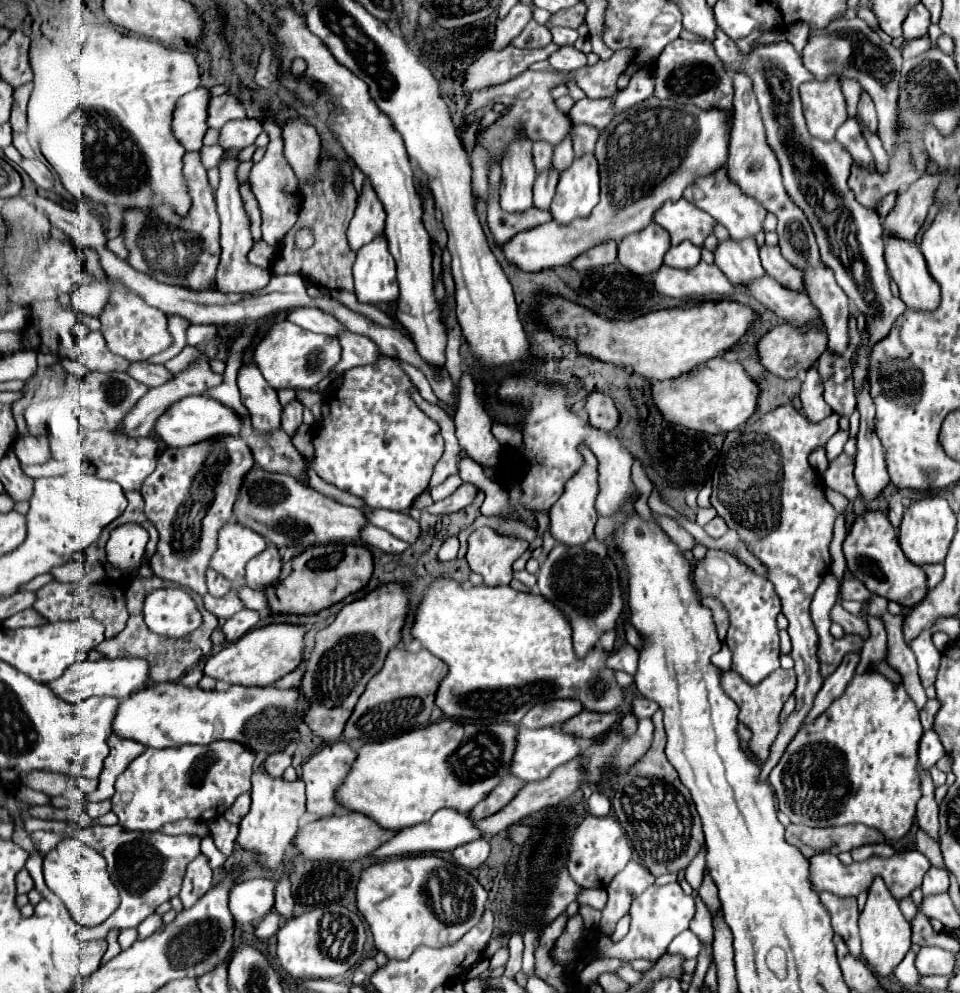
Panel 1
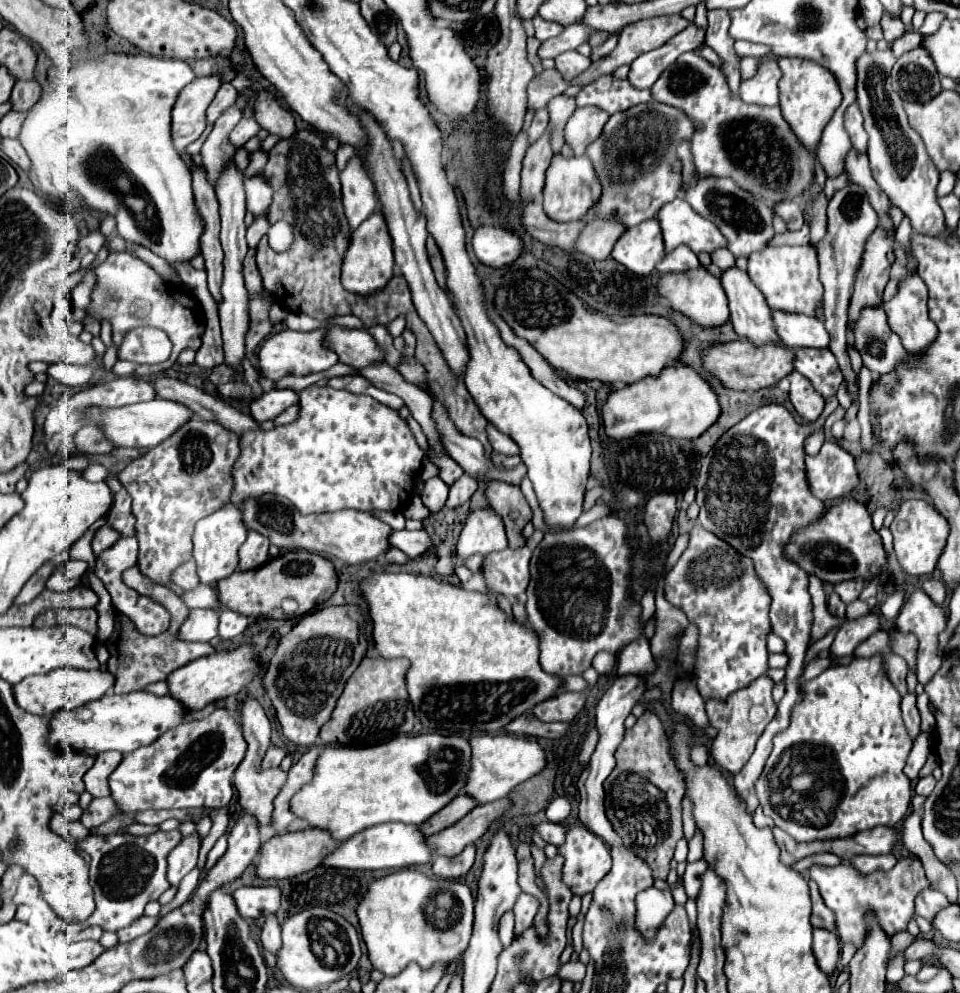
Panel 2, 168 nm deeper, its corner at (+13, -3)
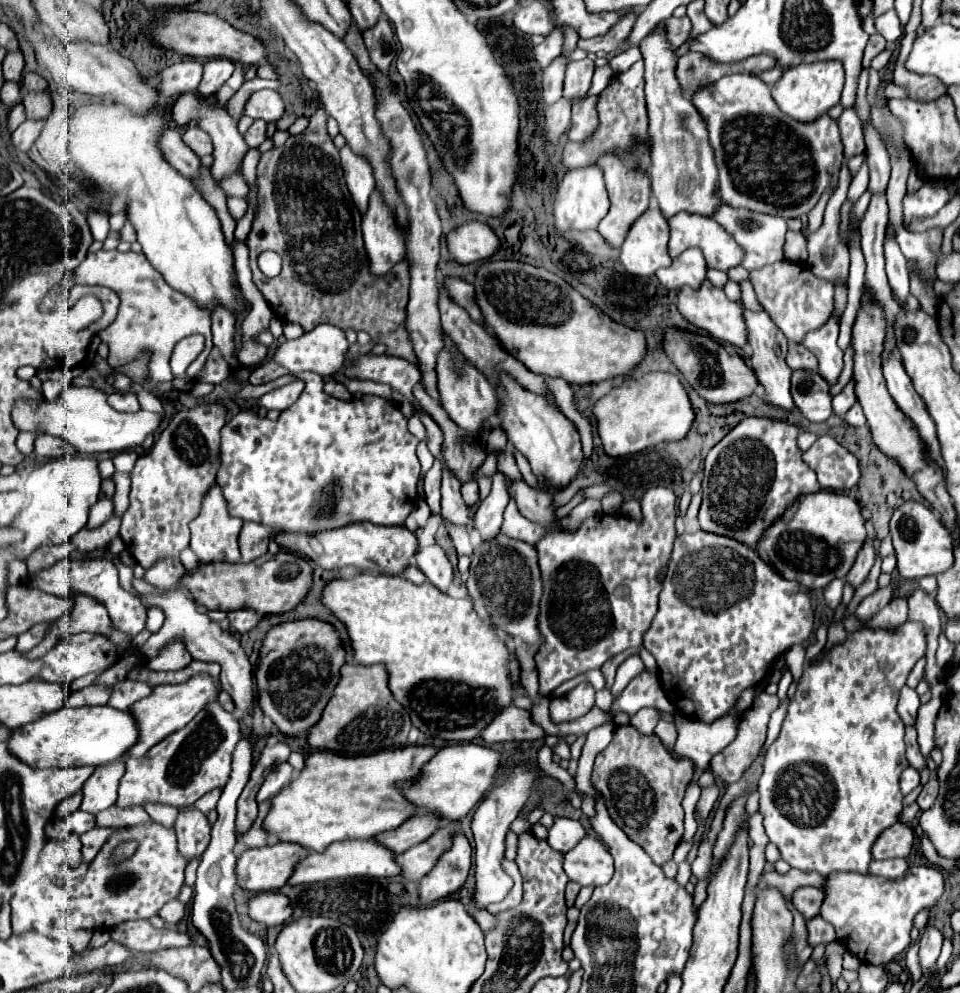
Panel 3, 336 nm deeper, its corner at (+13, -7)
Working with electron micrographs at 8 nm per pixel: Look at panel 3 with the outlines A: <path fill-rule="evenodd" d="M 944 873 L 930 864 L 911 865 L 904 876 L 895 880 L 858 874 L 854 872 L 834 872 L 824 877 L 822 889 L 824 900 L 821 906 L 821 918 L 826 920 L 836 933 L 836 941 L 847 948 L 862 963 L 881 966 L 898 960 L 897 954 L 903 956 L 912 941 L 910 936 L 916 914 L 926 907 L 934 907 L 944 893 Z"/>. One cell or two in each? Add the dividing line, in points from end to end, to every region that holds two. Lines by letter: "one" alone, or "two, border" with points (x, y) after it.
A: one

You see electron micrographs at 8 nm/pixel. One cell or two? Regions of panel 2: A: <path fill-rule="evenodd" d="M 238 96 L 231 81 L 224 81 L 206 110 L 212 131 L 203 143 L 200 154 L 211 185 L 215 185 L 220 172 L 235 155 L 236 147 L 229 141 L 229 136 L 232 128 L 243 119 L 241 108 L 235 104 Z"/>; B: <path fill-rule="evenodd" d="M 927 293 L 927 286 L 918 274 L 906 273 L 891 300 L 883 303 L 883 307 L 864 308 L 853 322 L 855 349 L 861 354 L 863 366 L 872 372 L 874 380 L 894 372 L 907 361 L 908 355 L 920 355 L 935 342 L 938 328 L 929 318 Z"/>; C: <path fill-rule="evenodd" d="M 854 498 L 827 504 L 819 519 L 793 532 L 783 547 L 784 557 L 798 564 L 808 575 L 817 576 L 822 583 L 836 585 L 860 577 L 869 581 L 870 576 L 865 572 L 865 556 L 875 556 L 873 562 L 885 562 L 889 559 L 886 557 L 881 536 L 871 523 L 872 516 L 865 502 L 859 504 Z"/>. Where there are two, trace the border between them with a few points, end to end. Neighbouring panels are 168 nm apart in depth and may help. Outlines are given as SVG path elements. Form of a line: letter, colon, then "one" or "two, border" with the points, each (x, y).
A: two, border (234, 104), (230, 105), (211, 126)
B: two, border (883, 307), (882, 309), (890, 329), (898, 337), (902, 347), (908, 354)
C: one

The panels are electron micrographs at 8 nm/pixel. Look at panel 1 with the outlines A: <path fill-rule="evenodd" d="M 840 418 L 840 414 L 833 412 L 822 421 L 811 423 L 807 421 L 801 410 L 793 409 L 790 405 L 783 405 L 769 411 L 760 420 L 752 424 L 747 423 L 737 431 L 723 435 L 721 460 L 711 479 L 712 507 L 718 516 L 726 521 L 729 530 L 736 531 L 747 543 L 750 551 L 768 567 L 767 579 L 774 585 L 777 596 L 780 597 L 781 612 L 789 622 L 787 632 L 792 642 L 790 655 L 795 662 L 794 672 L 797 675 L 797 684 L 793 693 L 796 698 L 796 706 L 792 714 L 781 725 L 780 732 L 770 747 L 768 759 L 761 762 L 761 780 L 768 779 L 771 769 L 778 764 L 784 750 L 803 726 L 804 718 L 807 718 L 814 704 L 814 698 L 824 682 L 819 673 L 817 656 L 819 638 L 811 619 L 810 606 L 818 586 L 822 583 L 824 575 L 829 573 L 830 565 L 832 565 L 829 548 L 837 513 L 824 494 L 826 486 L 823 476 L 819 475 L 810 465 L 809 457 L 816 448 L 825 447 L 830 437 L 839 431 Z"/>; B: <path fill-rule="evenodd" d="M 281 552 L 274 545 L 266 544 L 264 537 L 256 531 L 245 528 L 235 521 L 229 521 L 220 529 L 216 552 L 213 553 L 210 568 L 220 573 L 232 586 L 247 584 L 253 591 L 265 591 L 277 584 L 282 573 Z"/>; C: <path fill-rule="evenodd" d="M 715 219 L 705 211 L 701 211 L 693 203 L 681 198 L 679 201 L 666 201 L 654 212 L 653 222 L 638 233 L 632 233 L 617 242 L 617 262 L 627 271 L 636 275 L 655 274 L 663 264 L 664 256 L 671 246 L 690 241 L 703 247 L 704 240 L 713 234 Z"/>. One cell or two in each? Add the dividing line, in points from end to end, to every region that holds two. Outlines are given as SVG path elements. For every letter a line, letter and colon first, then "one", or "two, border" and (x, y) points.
A: one
B: two, border (267, 544), (261, 552), (245, 565), (245, 583)
C: two, border (653, 222), (657, 222), (668, 233), (671, 245)

